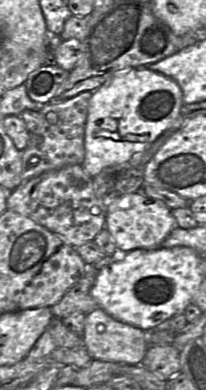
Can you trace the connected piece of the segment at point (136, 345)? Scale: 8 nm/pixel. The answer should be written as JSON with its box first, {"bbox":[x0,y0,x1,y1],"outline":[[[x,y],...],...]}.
{"bbox":[83,307,148,365],"outline":[[[99,307],[86,314],[83,346],[94,360],[129,365],[141,364],[148,349],[144,330],[115,319]]]}

